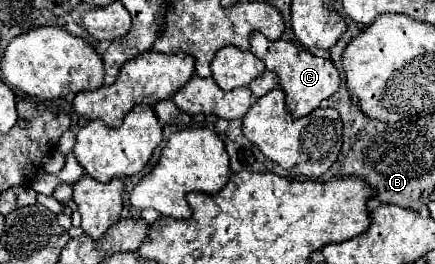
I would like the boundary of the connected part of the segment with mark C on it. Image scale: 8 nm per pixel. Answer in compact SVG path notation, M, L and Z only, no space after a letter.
M252 33L250 37L250 51L260 57L266 63L266 69L276 73L280 79L280 87L286 93L286 109L292 117L304 117L312 113L324 99L332 97L340 87L340 75L338 69L332 65L330 59L312 55L304 47L292 43L292 41L270 41L264 39L260 33Z

